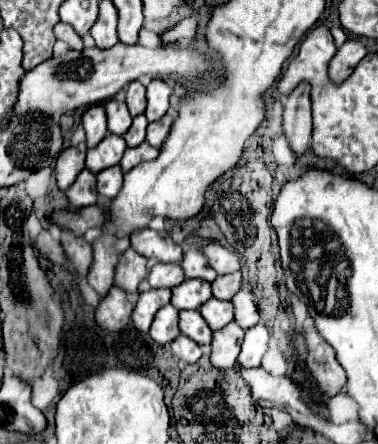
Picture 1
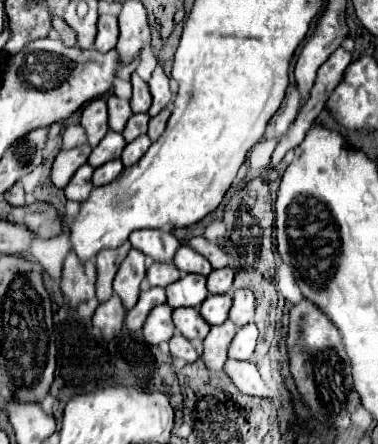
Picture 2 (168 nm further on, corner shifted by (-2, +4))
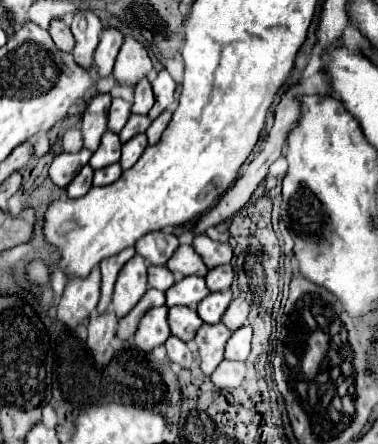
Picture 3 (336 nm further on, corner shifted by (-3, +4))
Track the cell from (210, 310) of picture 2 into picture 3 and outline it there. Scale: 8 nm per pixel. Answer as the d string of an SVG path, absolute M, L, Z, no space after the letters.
M226 290L226 292L214 292L214 294L210 294L208 298L204 298L198 304L198 316L206 324L218 324L222 314L226 312L230 300L232 300L232 292L230 290Z

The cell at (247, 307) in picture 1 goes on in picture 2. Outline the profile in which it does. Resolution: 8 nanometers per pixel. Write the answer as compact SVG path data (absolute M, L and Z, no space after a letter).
M237 290L233 296L233 306L229 312L229 320L235 326L245 326L253 320L255 314L255 296L251 290Z

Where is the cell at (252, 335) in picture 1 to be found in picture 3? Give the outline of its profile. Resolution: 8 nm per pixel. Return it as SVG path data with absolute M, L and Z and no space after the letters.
M242 326L240 330L236 330L232 334L232 338L226 344L226 360L246 360L250 354L250 340L252 340L252 328L250 326Z

